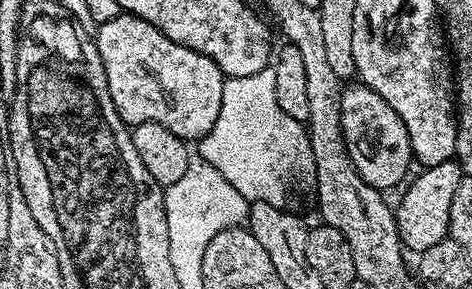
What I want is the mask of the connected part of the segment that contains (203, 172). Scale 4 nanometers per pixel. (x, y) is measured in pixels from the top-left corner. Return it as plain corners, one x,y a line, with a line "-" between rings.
191,160
188,172
176,180
176,184
165,187
166,219
168,220
168,244
171,251
194,250
201,252
208,248
208,240
216,236
216,232
228,226
245,223
248,218
248,203
212,164
201,160

